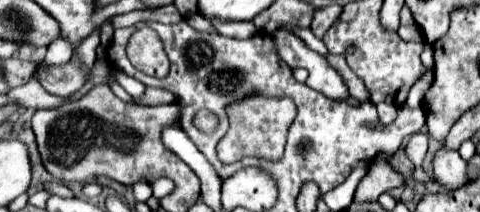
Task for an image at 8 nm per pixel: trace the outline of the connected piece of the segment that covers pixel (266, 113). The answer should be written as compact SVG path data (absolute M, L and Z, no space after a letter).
M256 92L241 101L227 105L227 111L231 125L217 145L217 153L223 163L235 163L243 157L259 157L269 161L279 161L279 157L283 157L287 143L287 129L297 114L296 105L289 97L265 98Z

